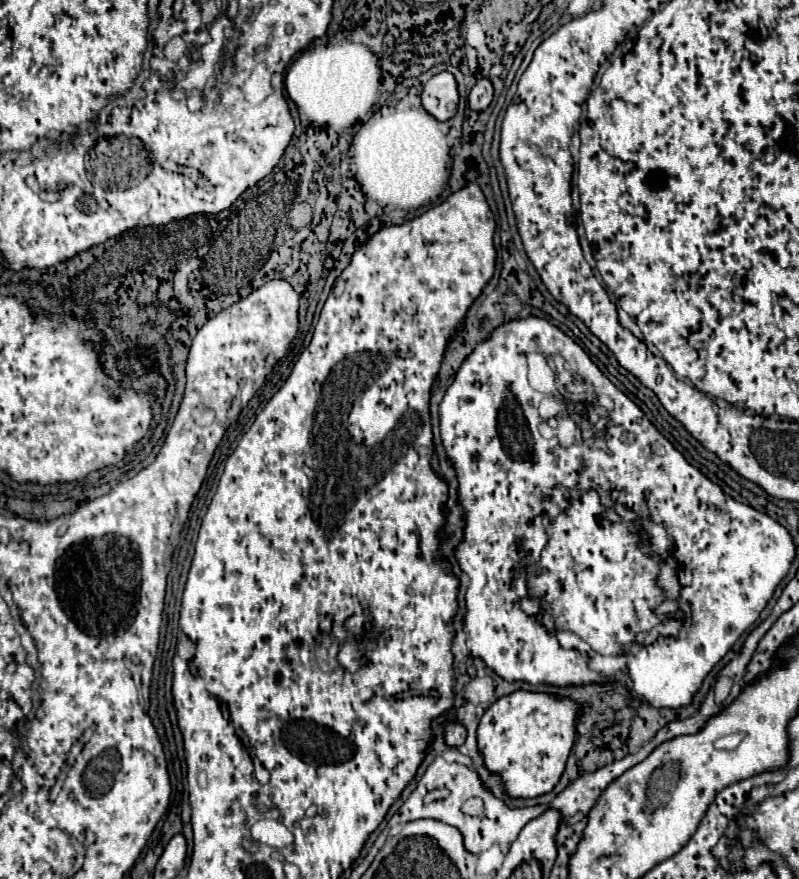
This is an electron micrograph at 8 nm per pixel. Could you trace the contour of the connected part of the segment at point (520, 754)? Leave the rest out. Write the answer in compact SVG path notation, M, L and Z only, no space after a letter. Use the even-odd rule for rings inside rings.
M516 690L510 696L498 698L482 716L476 734L486 768L502 776L512 798L534 798L550 792L564 772L580 714L582 704L576 700L546 692Z

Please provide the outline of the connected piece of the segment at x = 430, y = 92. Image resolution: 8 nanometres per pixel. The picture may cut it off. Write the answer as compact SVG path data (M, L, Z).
M440 72L426 82L422 90L422 106L440 122L446 122L456 114L458 90L450 72Z

